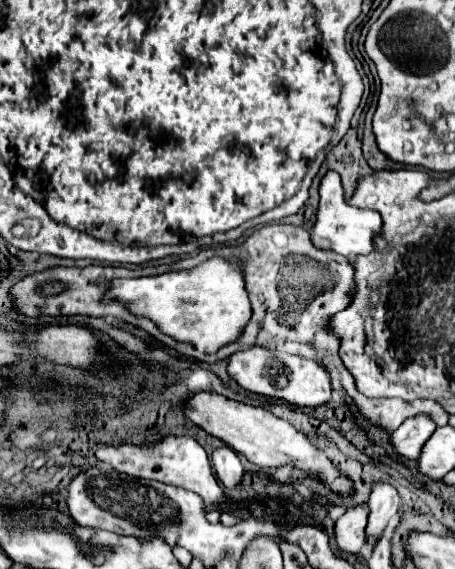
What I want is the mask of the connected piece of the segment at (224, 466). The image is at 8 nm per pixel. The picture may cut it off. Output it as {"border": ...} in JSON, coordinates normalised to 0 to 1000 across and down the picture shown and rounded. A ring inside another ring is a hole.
{"border":[[[484,784],[484,787],[466,791],[466,815],[470,815],[479,844],[492,851],[492,858],[514,858],[527,851],[536,822],[514,791],[505,791],[501,784]]]}

